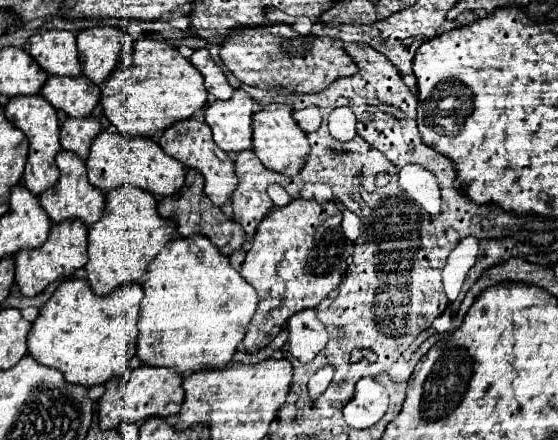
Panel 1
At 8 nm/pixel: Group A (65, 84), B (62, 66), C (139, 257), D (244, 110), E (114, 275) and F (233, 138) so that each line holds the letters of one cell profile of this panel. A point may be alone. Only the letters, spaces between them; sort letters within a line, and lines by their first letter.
A
B
C E
D F

